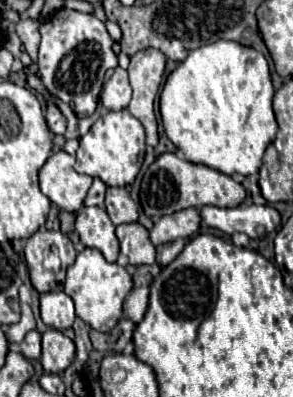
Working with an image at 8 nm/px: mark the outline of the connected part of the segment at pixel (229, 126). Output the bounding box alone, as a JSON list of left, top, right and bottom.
[159,40,277,176]

